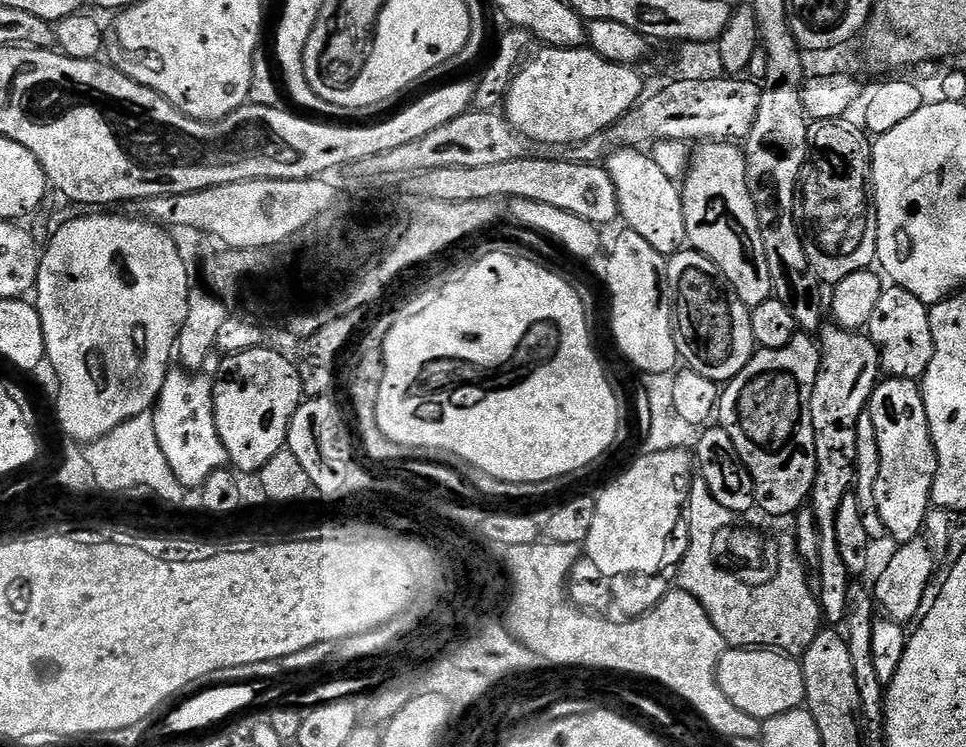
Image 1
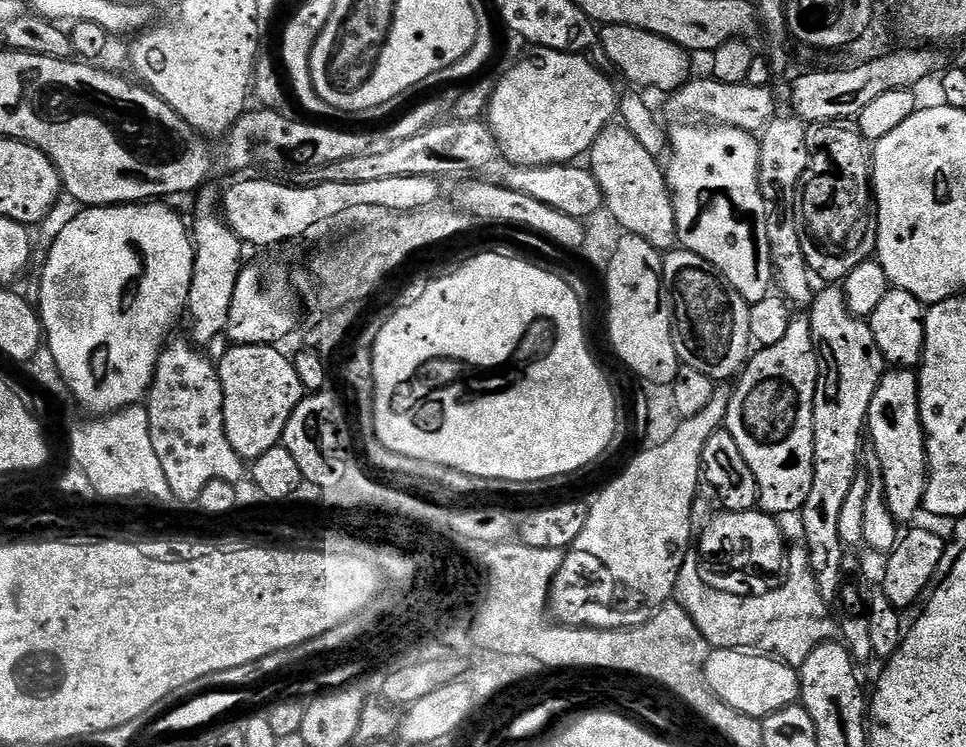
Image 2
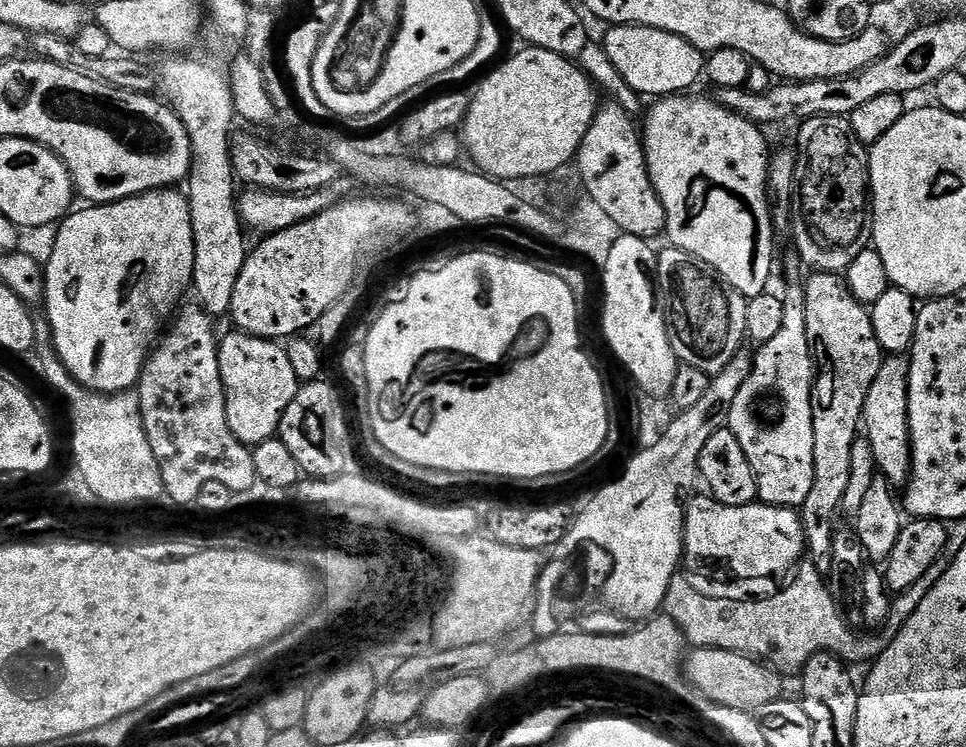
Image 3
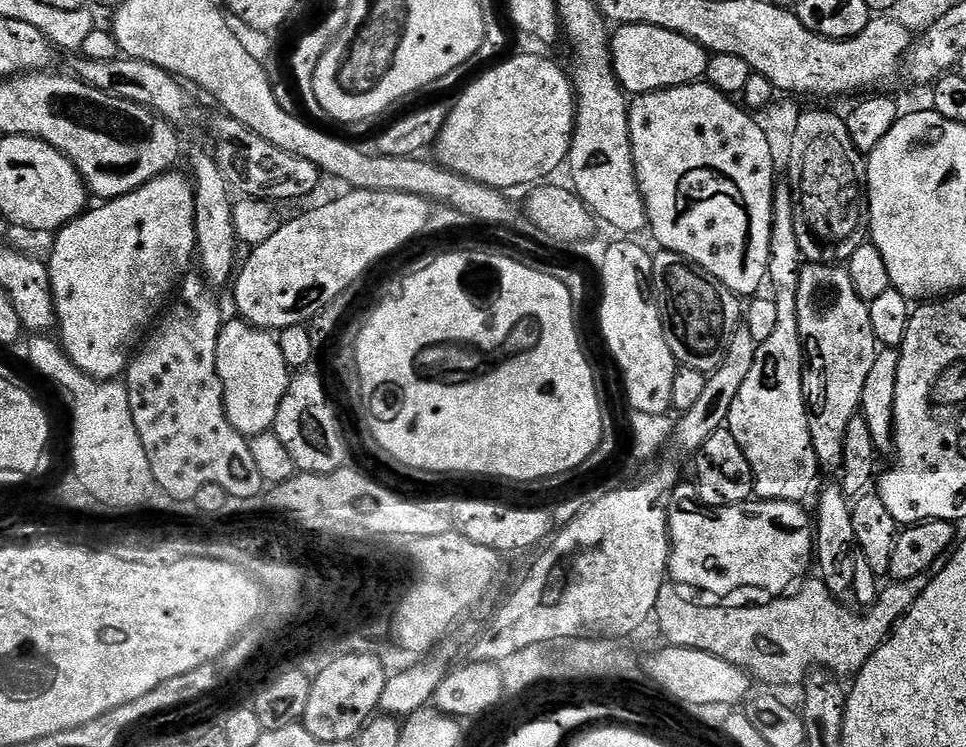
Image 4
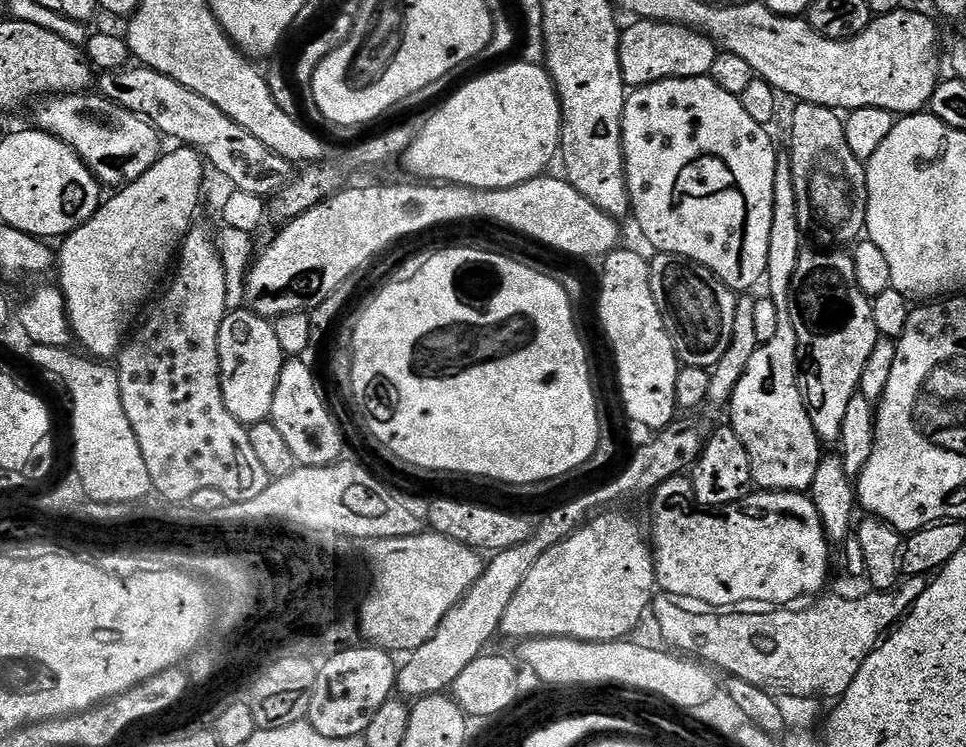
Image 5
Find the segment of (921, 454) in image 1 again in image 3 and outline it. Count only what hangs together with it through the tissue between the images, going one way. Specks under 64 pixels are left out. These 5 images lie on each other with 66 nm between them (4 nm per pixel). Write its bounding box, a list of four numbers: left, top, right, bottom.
[862,355,912,486]

